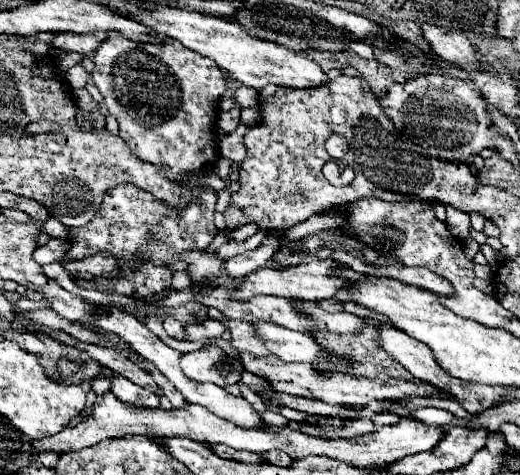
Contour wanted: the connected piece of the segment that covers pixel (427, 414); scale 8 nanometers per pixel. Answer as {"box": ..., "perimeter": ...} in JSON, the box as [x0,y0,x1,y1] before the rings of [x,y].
{"box":[408,407,454,425],"perimeter":[[[432,407],[410,411],[408,417],[414,419],[414,421],[420,421],[424,425],[448,425],[454,419],[452,413],[448,413],[444,409],[432,409]]]}

